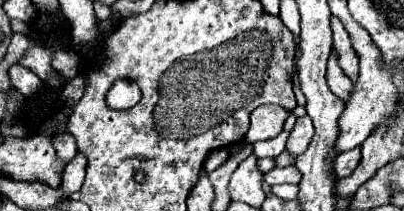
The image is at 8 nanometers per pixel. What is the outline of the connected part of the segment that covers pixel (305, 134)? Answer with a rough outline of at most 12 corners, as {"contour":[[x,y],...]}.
{"contour":[[308,115],[298,117],[286,151],[302,155],[314,135]]}

